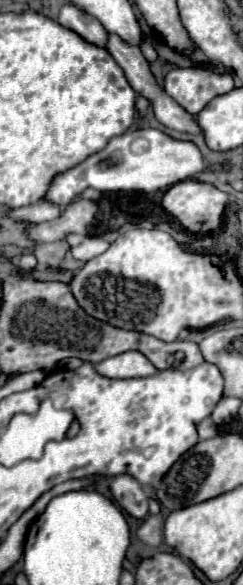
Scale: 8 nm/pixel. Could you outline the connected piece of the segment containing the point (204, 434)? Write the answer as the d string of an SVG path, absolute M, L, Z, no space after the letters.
M210 416L204 418L204 420L200 420L200 422L196 424L196 430L198 430L198 436L200 436L200 438L212 438L212 436L218 434L218 428L216 428L216 424L212 422Z

